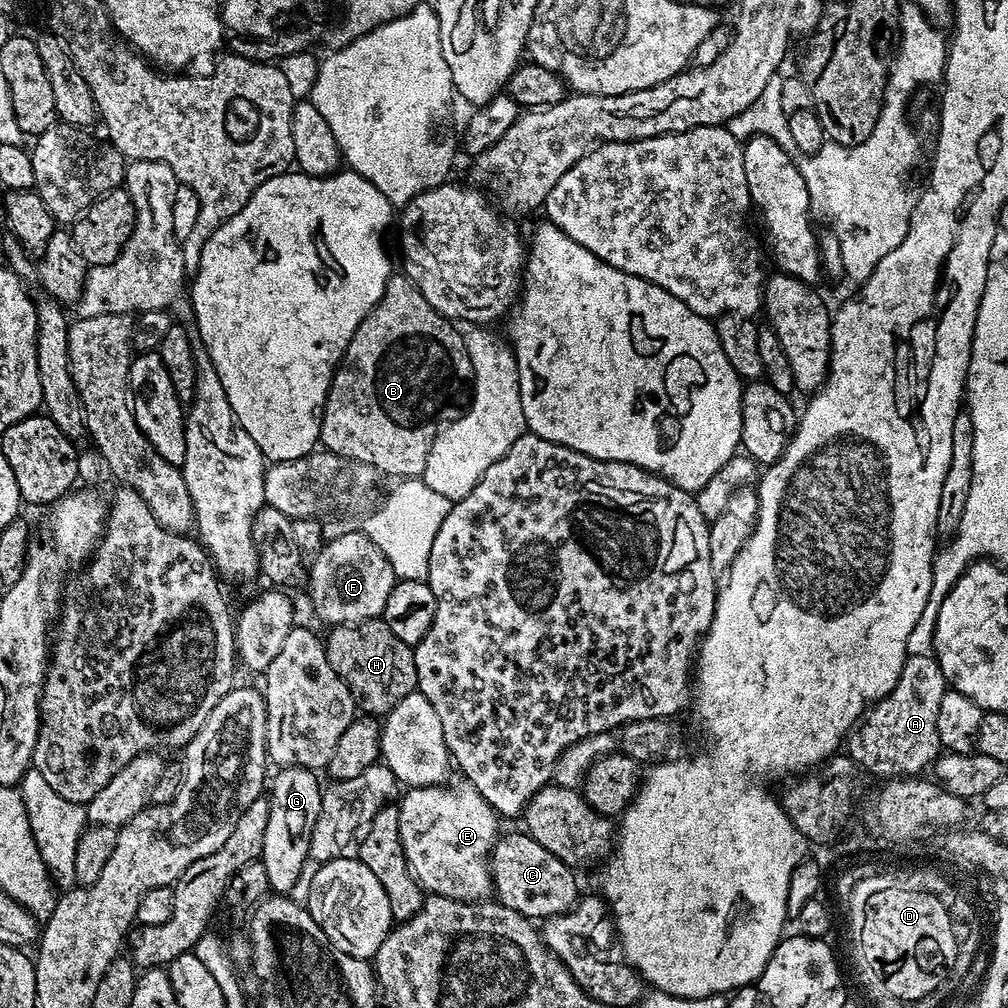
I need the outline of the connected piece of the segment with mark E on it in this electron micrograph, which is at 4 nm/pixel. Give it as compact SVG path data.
M459 783L453 788L409 787L398 800L400 837L408 868L425 893L480 902L493 891L489 857L501 835L501 821L476 787Z

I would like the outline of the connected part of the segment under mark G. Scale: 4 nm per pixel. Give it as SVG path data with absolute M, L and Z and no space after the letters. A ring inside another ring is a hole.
M292 767L279 769L269 795L270 816L267 818L266 835L263 838L263 850L260 863L266 866L269 889L276 894L288 894L298 881L298 876L310 858L309 842L313 827L321 813L323 787L316 778L313 769Z

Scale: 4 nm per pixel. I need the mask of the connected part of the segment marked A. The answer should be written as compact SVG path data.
M929 654L927 656L909 656L902 666L902 674L898 678L898 682L894 686L894 690L890 690L890 694L886 694L883 696L883 698L881 698L881 700L878 700L875 704L871 705L871 707L865 711L862 719L859 721L858 727L851 733L851 735L849 735L846 741L847 755L851 756L857 767L867 773L867 775L869 772L869 774L872 776L884 776L880 778L883 778L885 781L895 780L897 778L919 777L921 773L923 773L920 771L922 771L924 767L927 769L929 765L931 765L933 761L935 761L936 758L941 755L942 752L940 747L940 739L938 738L938 705L942 703L942 694L945 692L945 690L946 685L944 682L944 675L938 666L935 655Z

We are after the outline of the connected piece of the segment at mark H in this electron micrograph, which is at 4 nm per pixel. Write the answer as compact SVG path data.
M384 619L363 620L360 624L338 624L329 632L332 633L324 640L326 658L330 658L330 666L334 666L334 670L352 691L352 697L356 699L356 707L361 713L371 714L377 718L383 717L392 708L398 706L407 695L417 691L413 645L402 642L402 638L398 638L394 630L386 626Z

